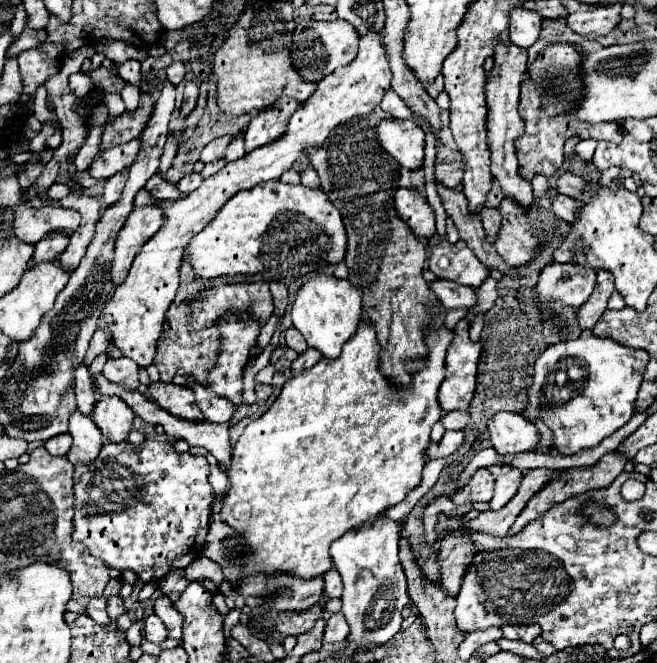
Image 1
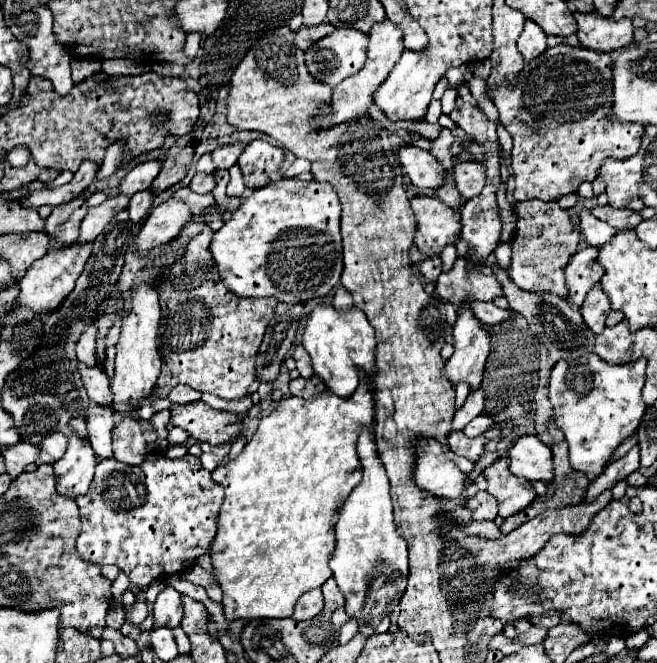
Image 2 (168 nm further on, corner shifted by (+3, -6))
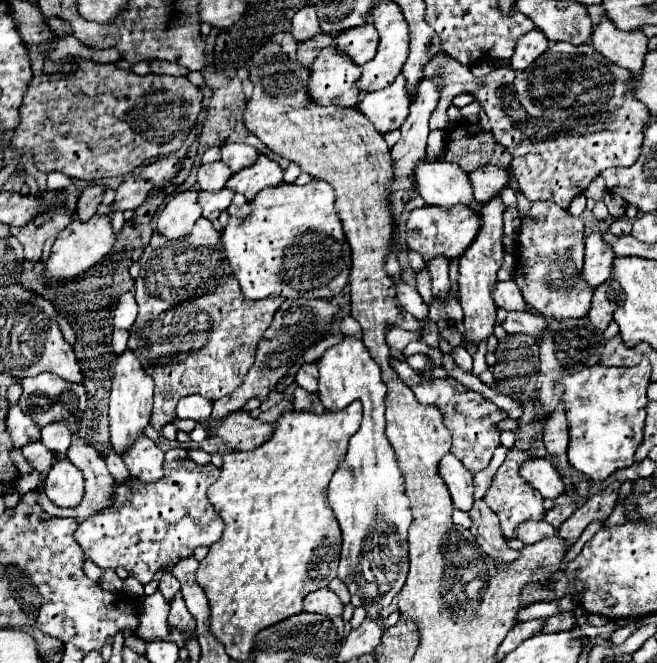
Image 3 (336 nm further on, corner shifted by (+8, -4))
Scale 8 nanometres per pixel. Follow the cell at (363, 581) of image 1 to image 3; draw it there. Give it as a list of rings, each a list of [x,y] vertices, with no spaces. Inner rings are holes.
[[[344,337],[342,343],[330,347],[318,361],[320,369],[320,387],[318,397],[326,411],[340,411],[346,409],[352,401],[360,401],[364,407],[364,417],[360,429],[352,435],[348,451],[338,465],[330,485],[328,485],[328,499],[334,509],[334,515],[342,529],[342,555],[340,555],[340,567],[338,577],[348,585],[348,591],[352,595],[354,607],[364,607],[368,611],[368,617],[376,619],[384,607],[390,605],[390,601],[400,593],[404,587],[406,575],[408,575],[408,527],[412,523],[412,511],[408,495],[404,493],[404,475],[400,473],[400,467],[396,465],[396,453],[384,433],[384,411],[386,411],[386,385],[380,379],[380,367],[372,361],[362,341]]]

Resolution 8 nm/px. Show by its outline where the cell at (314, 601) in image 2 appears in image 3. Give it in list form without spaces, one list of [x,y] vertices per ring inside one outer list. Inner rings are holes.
[[[318,589],[304,599],[304,611],[322,613],[328,617],[340,617],[344,603],[330,589]]]

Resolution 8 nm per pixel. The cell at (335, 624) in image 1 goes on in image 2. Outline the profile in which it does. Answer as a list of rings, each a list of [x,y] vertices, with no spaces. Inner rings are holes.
[[[349,619],[347,623],[341,625],[341,631],[339,631],[339,645],[345,645],[355,633],[357,633],[357,619]]]

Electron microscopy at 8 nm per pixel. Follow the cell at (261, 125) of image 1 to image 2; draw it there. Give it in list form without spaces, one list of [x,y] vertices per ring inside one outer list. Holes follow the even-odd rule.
[[[255,139],[245,145],[245,151],[241,153],[241,159],[237,163],[243,171],[247,189],[263,187],[279,171],[281,163],[283,163],[283,149],[271,145],[263,139]]]

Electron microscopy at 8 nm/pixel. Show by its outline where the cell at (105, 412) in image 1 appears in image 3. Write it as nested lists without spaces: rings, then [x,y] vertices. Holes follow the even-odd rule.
[[[148,437],[136,439],[122,457],[130,475],[140,481],[160,481],[164,477],[164,451]]]

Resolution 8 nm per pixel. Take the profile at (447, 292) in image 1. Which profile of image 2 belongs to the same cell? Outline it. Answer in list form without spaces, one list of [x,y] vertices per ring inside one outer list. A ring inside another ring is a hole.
[[[471,301],[469,309],[473,311],[473,315],[477,315],[479,321],[483,321],[487,325],[495,325],[495,323],[501,323],[511,317],[511,311],[503,311],[503,309],[495,307],[493,301],[487,301],[487,303],[485,301]]]

